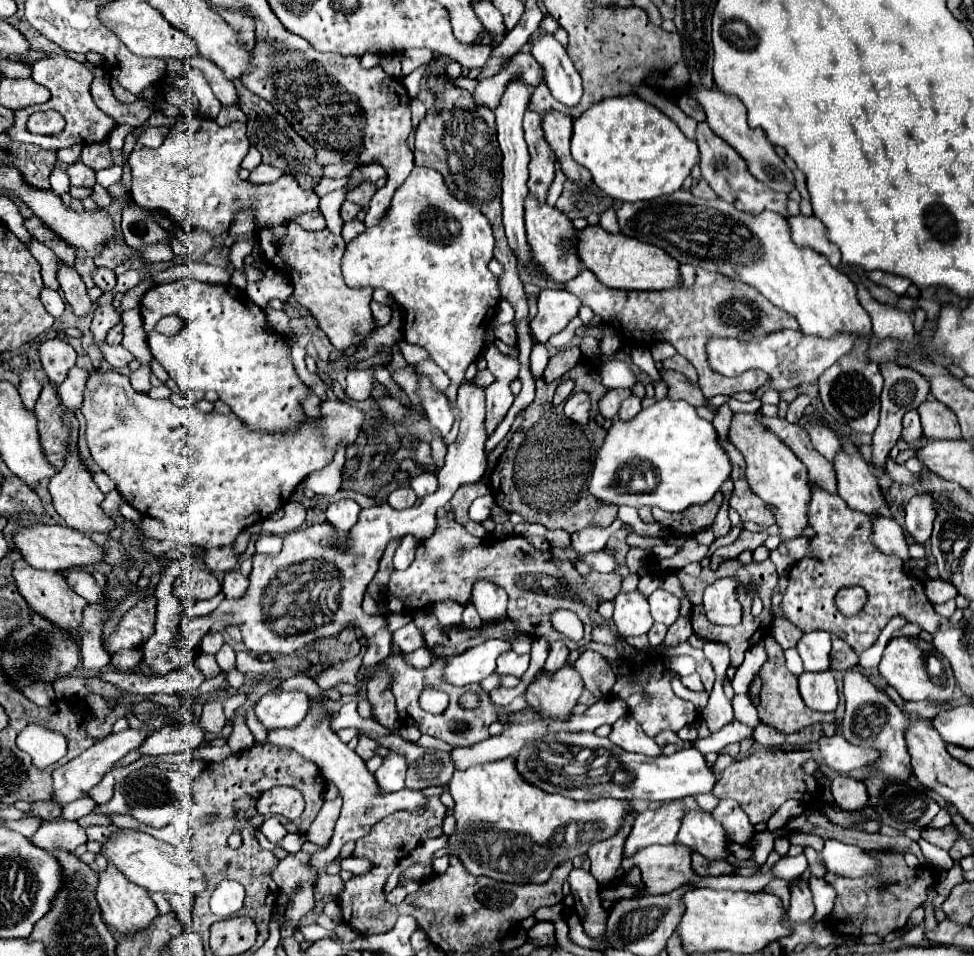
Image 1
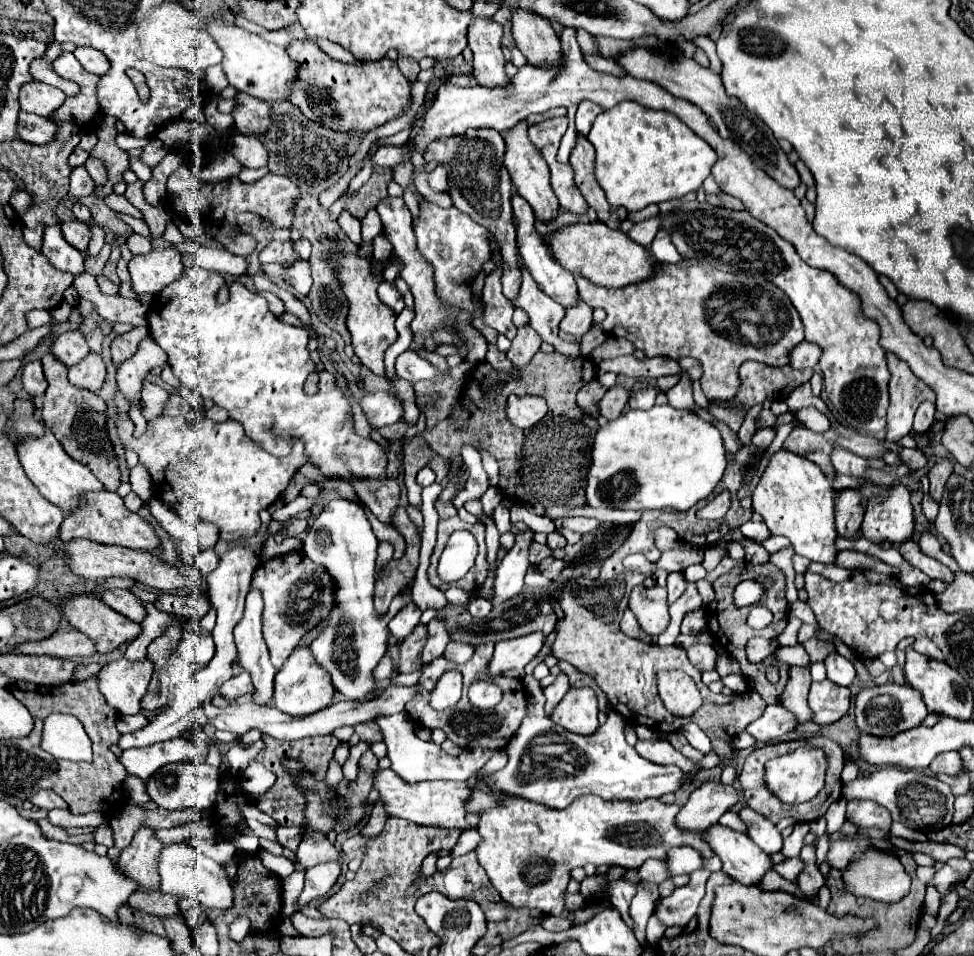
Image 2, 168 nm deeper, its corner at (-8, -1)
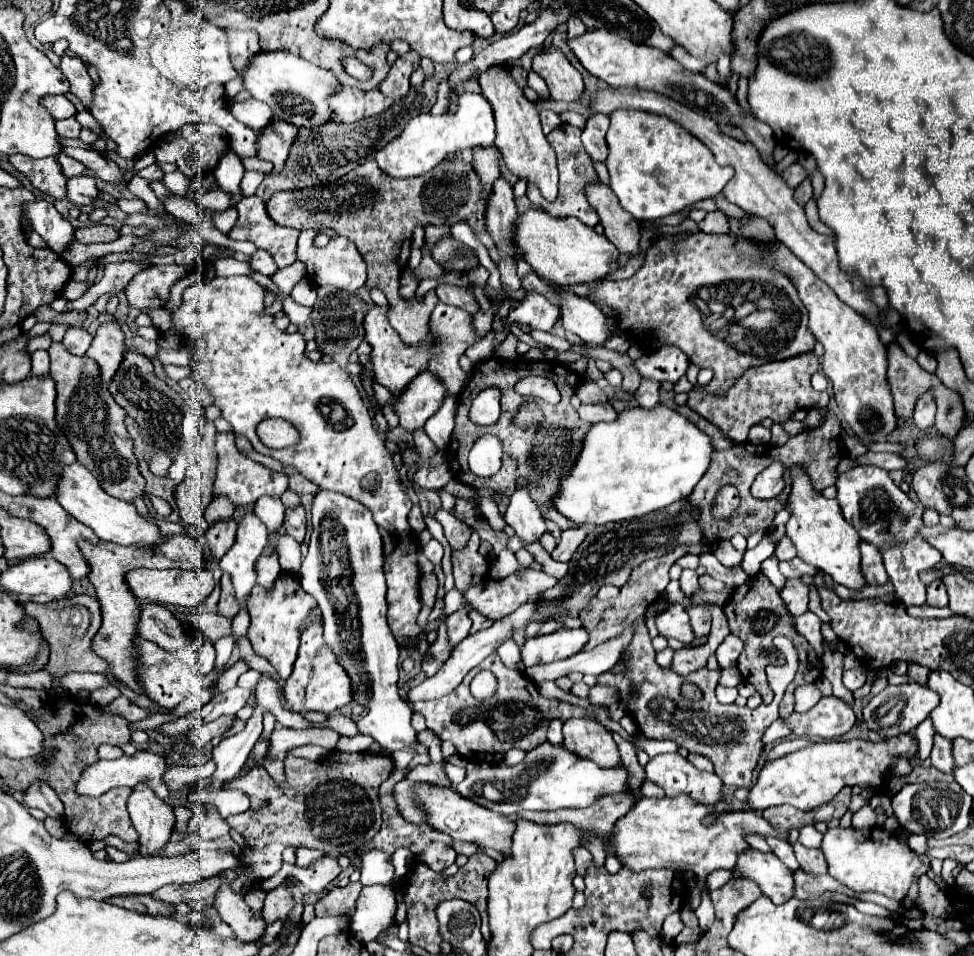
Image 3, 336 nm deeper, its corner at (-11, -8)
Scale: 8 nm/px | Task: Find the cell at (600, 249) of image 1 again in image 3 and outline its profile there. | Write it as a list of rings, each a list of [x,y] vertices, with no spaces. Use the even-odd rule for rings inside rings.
[[[529,210],[517,220],[515,240],[519,246],[519,256],[523,256],[543,280],[557,286],[599,282],[621,268],[617,264],[619,250],[615,250],[607,236],[583,226],[577,218],[551,218],[543,210]]]

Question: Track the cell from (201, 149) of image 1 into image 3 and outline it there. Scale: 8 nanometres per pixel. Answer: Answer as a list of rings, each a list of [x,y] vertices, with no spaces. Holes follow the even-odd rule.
[[[173,172],[173,174],[165,174],[163,176],[163,184],[171,194],[183,196],[187,192],[187,176],[183,176],[181,172]]]

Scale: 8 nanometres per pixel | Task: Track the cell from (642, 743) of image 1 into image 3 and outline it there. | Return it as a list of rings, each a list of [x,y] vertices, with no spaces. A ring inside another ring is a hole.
[[[659,754],[645,766],[647,780],[659,784],[669,798],[679,794],[701,804],[715,804],[721,796],[723,782],[713,772],[697,770],[681,754]]]

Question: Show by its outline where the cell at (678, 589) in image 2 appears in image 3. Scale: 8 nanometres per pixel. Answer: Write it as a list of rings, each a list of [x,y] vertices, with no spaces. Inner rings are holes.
[[[683,570],[683,574],[681,574],[681,578],[679,578],[679,584],[681,584],[681,590],[687,594],[687,596],[691,596],[695,590],[697,590],[697,572],[695,570]]]

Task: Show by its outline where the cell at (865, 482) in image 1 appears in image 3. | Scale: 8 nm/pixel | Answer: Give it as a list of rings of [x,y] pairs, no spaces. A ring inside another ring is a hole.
[[[921,534],[913,540],[891,544],[889,548],[879,550],[889,578],[895,584],[895,594],[905,606],[925,604],[925,584],[919,580],[921,570],[935,568],[941,562],[939,550],[929,546]]]

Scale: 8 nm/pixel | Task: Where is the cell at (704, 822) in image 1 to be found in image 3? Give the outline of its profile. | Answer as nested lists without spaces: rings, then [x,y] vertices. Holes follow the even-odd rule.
[[[755,848],[739,852],[737,866],[733,868],[733,876],[735,874],[753,880],[761,894],[775,904],[793,898],[793,872],[787,870],[787,866],[783,866],[783,862],[779,862],[771,852],[759,852]]]

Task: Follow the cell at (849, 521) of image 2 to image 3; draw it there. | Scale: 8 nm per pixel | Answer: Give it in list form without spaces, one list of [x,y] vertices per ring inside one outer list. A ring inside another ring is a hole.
[[[865,540],[859,542],[859,550],[861,550],[861,572],[867,580],[867,584],[873,584],[873,586],[885,584],[889,580],[889,576],[885,572],[879,550],[875,550],[875,546]]]

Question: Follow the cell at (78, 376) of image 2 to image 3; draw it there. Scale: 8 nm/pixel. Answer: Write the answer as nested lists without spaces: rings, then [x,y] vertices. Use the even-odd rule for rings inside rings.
[[[117,322],[101,324],[91,348],[87,350],[87,358],[95,360],[101,372],[103,382],[111,382],[115,370],[119,368],[119,362],[123,360],[125,344],[123,344],[123,332]]]

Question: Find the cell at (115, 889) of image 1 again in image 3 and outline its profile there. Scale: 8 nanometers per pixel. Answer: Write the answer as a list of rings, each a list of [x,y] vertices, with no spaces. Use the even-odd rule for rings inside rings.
[[[145,786],[133,788],[127,808],[139,834],[139,854],[161,856],[175,826],[173,808]]]

